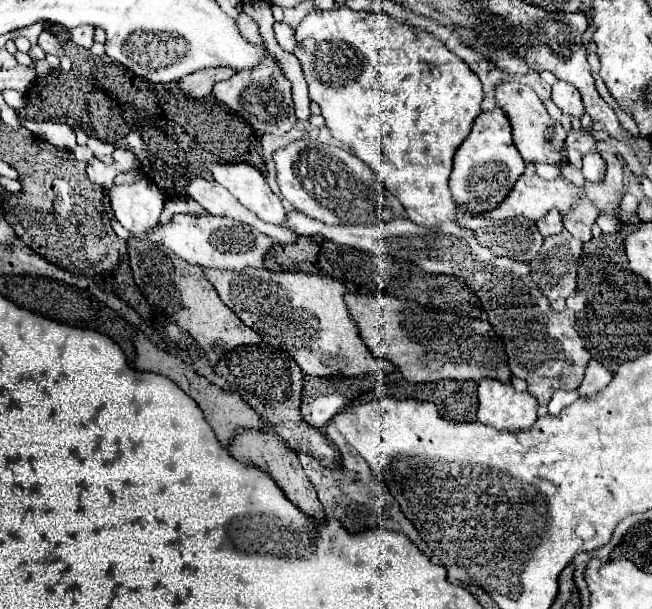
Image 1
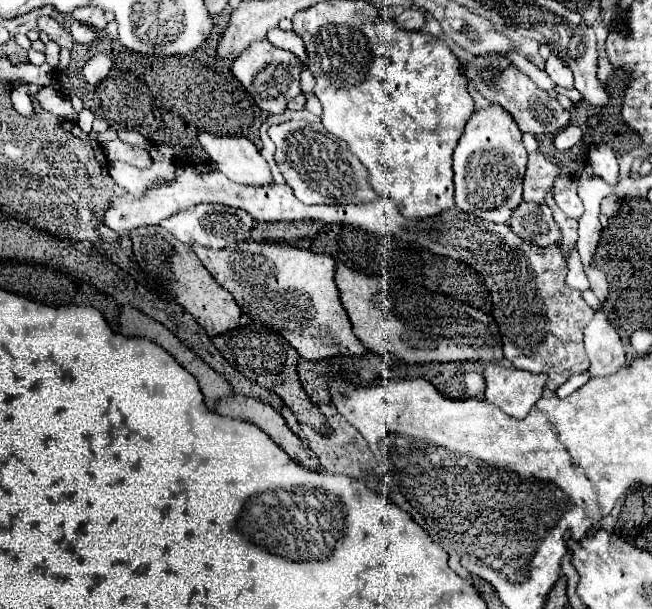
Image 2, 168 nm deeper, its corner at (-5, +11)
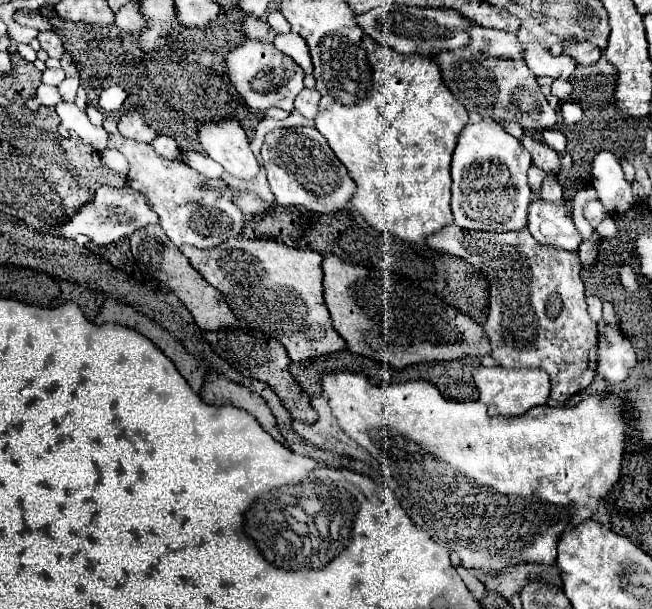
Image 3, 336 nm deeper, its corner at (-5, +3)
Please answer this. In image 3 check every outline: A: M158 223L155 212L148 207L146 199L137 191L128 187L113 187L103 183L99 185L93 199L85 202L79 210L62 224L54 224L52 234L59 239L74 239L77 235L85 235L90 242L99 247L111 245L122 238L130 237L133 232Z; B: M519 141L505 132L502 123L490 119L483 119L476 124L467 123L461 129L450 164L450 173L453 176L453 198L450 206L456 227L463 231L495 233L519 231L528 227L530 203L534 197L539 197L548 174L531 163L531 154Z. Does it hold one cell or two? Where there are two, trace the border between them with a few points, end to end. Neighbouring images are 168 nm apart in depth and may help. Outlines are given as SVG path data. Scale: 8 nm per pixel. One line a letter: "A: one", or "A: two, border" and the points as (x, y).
A: one
B: two, border (531, 163), (527, 170), (527, 182), (534, 196)

